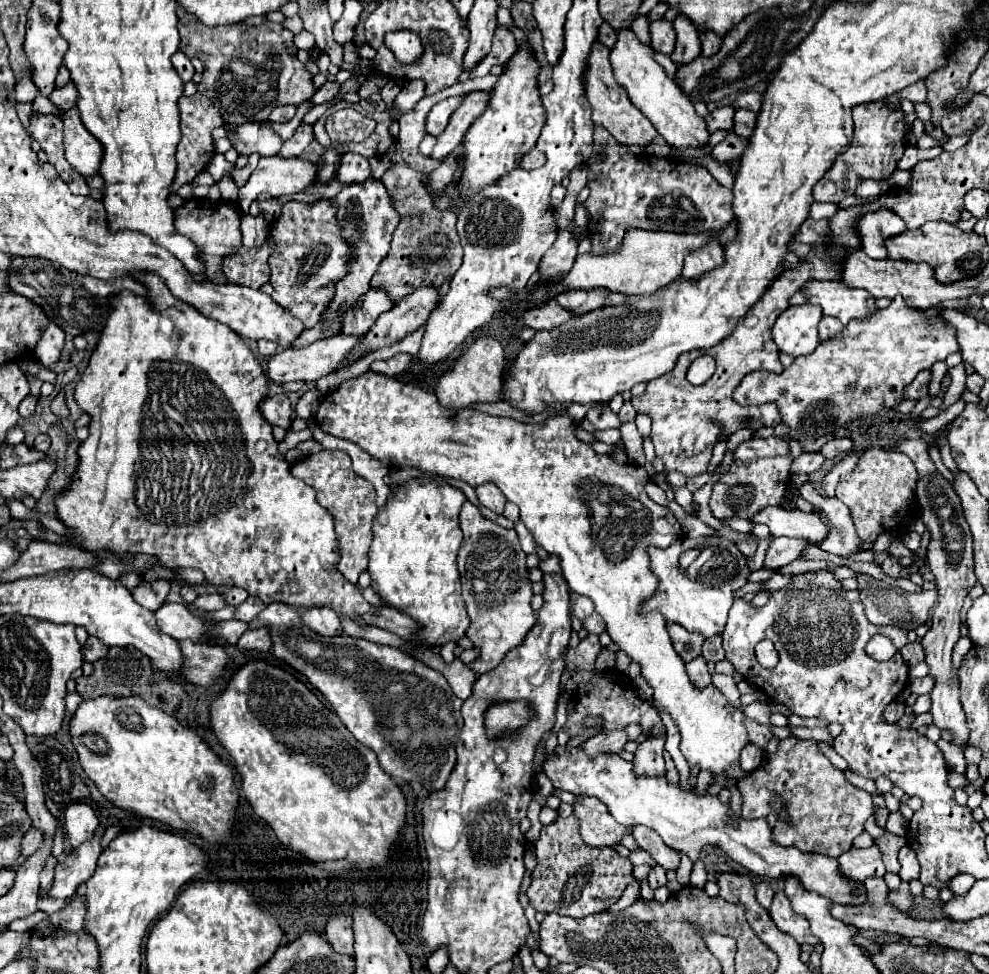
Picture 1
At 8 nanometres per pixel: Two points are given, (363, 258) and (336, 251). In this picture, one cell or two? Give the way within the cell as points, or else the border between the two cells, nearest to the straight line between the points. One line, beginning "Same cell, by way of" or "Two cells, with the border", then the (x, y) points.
Two cells, with the border (334, 292), (335, 283), (342, 279), (343, 275), (347, 274), (346, 264), (352, 257), (351, 248), (341, 237), (340, 229), (337, 225), (336, 212)

